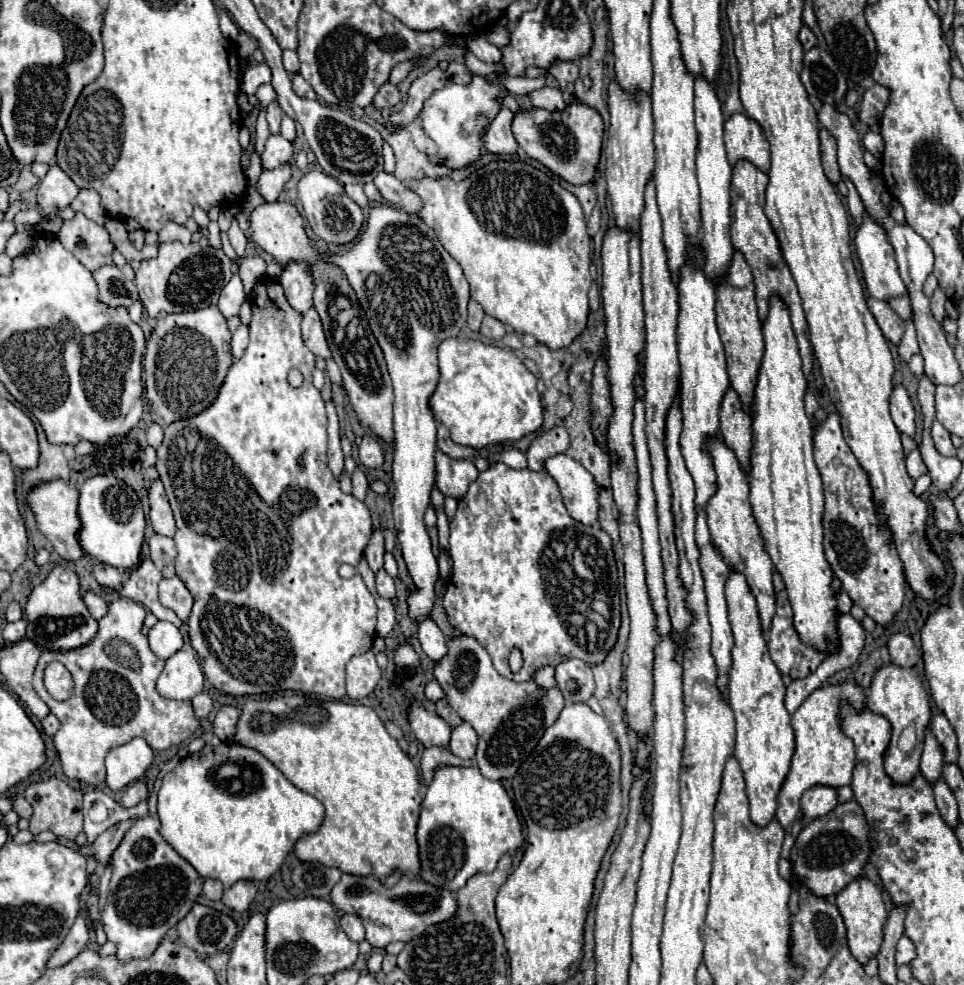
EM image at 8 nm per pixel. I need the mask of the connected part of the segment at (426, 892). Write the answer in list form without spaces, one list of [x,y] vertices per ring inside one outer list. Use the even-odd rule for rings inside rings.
[[[342,874],[340,882],[330,892],[332,904],[350,914],[356,912],[362,918],[366,928],[366,940],[374,948],[386,948],[392,942],[408,942],[414,936],[426,932],[426,928],[436,926],[454,918],[458,912],[456,894],[444,888],[436,888],[426,880],[414,880],[410,876],[402,876],[394,888],[384,888],[384,884],[372,876],[348,876]]]

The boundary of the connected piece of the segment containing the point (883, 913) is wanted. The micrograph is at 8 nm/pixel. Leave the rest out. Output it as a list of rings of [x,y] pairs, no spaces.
[[[858,878],[852,884],[848,884],[838,896],[836,896],[836,906],[844,918],[846,924],[846,938],[848,938],[848,948],[852,956],[864,966],[868,964],[870,958],[874,958],[880,952],[882,940],[884,940],[884,926],[888,920],[888,910],[884,906],[880,886],[868,878]]]

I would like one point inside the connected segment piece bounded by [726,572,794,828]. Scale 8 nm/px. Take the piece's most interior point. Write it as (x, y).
(764, 746)

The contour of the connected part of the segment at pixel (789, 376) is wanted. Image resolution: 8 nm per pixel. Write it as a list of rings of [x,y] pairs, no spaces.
[[[772,298],[762,330],[766,350],[752,402],[754,448],[752,470],[748,474],[750,504],[766,542],[766,550],[784,578],[794,610],[796,632],[810,646],[824,650],[826,640],[838,644],[836,594],[830,588],[832,570],[824,558],[822,546],[824,494],[820,472],[812,458],[812,422],[804,414],[804,394],[808,382],[802,374],[802,360],[790,324],[790,314],[780,298]]]

